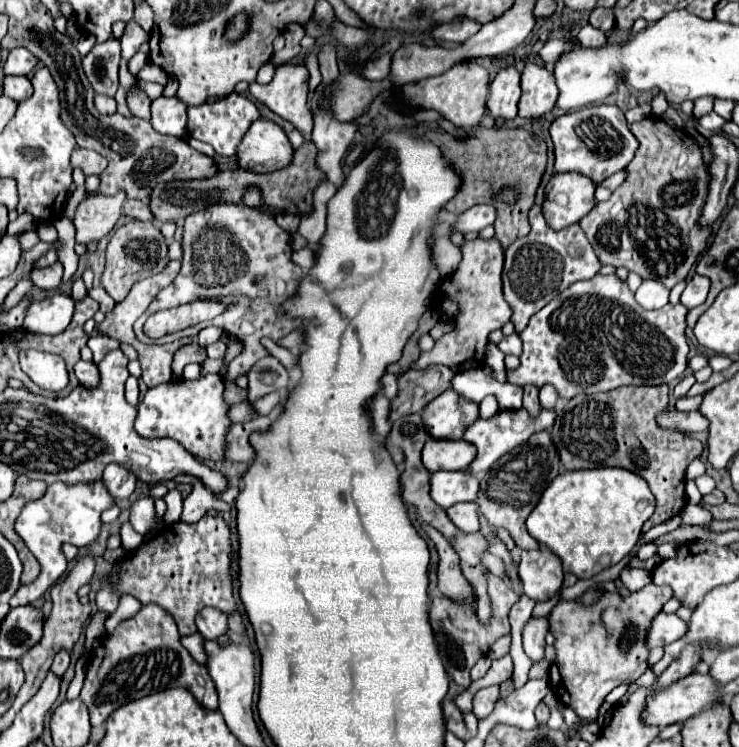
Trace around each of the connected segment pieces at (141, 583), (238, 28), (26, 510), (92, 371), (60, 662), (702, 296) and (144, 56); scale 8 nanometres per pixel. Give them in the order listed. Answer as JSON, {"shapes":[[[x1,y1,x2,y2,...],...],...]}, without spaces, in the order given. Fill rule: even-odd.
{"shapes":[[[203,515,197,523,187,525,183,521,165,525,149,541,133,551,121,573,121,583,117,591,111,591,109,581,97,593,97,609,109,615,117,609,119,595,135,595,143,605,149,601,165,607,175,619,181,635,191,635,197,631,195,615,205,607,215,607,227,615,237,611,235,587,233,587,233,547,231,531,221,515]],[[245,11,233,15,233,19,229,19,229,23,225,25,225,35,223,37,229,43,235,43,235,41,243,39,249,33,249,21,251,21,251,17]],[[101,481,93,485,73,485,73,487,67,487,65,483,53,483,47,487,47,493,41,499,27,503,27,507,23,507,17,519,17,531,31,549,31,553,41,563,41,573,33,583,21,585,17,593,11,597,9,605,11,607,31,605,39,597,43,597,43,593,53,585,53,581,57,581,67,571,67,561,61,553,61,545,63,543,71,543,75,547,91,545,99,536,101,529,99,513,113,505,115,499,105,491]],[[79,361,75,365,75,375,83,387,99,385,99,369,93,361]],[[61,649,57,655,55,655,55,661,51,665,51,671,57,673,57,675,63,675,69,667,69,651,67,649]],[[693,275,687,281,687,289,681,295,681,303,687,309,693,309,693,307,701,305,707,299,707,293,709,293,709,279,705,279,701,275]],[[148,42,144,43,139,51,129,60,128,69,129,72,137,76,139,71,148,63,149,61,149,45]]]}

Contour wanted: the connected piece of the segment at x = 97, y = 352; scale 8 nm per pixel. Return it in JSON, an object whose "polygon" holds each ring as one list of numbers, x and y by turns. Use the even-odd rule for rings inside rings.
{"polygon":[[101,337,101,339,91,339,89,343,89,349,93,351,93,361,99,363,103,360,103,355,107,355,111,349,117,349,119,347,119,341,115,339,107,339,107,337]]}

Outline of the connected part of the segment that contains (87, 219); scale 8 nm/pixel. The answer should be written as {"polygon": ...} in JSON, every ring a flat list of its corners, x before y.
{"polygon":[[117,193,113,197,105,195,91,195,83,199,75,211,75,241,79,245,89,245,91,241,101,239,107,235,117,219,121,217,121,207,123,207,125,195]]}

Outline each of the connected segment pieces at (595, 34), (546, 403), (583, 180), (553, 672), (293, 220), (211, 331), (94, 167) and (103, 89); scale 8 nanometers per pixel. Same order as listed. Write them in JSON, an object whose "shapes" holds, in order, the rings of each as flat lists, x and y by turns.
{"shapes":[[[583,25,577,39,581,41,581,45,585,47,601,47,607,43,607,37,605,37,605,31,603,29,597,29,593,25]],[[545,385,545,387,541,387,541,393,539,393,539,399,541,399,541,405,545,407,545,409,555,409,555,403,557,403,557,391,553,389,553,387,549,387,549,385]],[[555,173,545,189,543,217,551,229,577,223,595,207,595,185,581,173]],[[647,585,635,593,609,593,597,607,577,607,573,601,561,601,549,615,549,633,555,637,557,659,549,669,549,681,555,697,571,707,585,723,599,717,599,707,607,693,621,683,631,683,647,669,649,649,645,647,645,629,653,615,673,597,669,587]],[[277,215,275,217,277,225,283,227,287,233,297,233,297,227,299,227,299,217,297,215]],[[207,327,207,329,203,329,197,335,197,343,203,345,203,347,207,347,207,345,213,345,215,341,219,341,221,335,223,335,223,329,219,329,219,327]],[[75,149,73,151,73,165,81,167,81,171,85,173,85,176,99,175,106,169,108,161,99,153,95,153,95,151]],[[111,37,103,43,97,43,85,57,83,69,93,85,95,93,113,97,117,91,117,71,119,71,119,39]]]}

